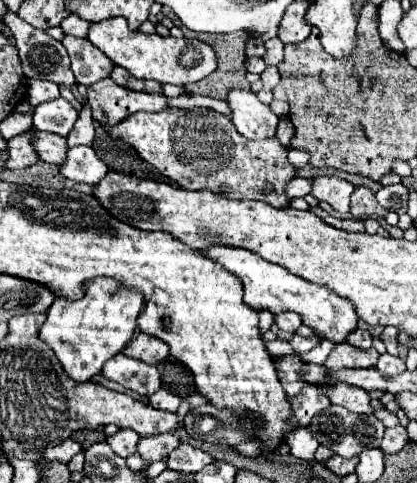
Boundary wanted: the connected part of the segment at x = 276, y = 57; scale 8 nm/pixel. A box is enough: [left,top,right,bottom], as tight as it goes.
[263,37,285,65]

